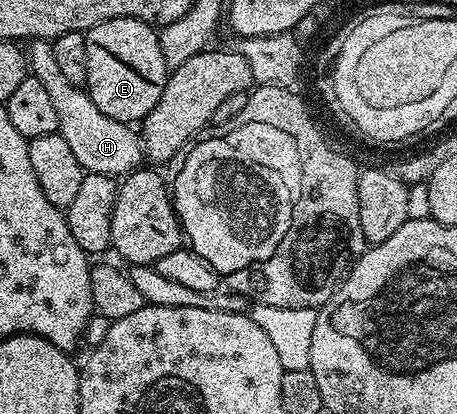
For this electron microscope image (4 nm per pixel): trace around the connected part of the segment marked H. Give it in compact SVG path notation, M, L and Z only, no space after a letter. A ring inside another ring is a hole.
M33 40L30 47L32 52L30 48L27 57L31 75L36 76L38 82L42 82L42 87L46 89L46 94L58 113L59 134L66 138L74 158L78 158L85 173L97 172L103 176L120 178L141 167L146 156L141 133L131 124L123 124L102 114L102 110L94 106L84 88L74 86L74 82L70 82L62 75L51 40Z

